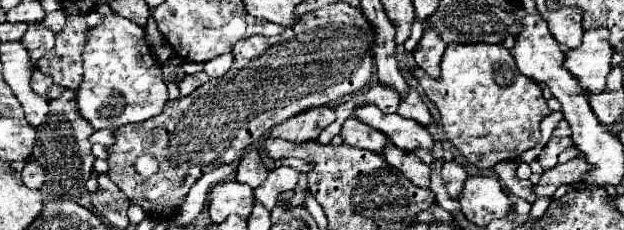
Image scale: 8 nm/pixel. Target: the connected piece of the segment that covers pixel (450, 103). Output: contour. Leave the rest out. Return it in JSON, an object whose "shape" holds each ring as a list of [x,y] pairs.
{"shape":[[[450,43],[444,51],[440,79],[428,77],[422,69],[412,69],[412,73],[418,79],[418,83],[422,85],[426,97],[440,111],[442,127],[444,127],[448,141],[456,145],[456,149],[466,157],[468,163],[472,163],[480,169],[490,169],[500,161],[518,159],[518,155],[536,147],[536,143],[540,141],[540,121],[552,113],[546,105],[546,99],[542,97],[540,85],[534,83],[532,79],[526,79],[518,71],[514,57],[502,45],[486,45],[486,43],[456,45],[456,43]]]}

